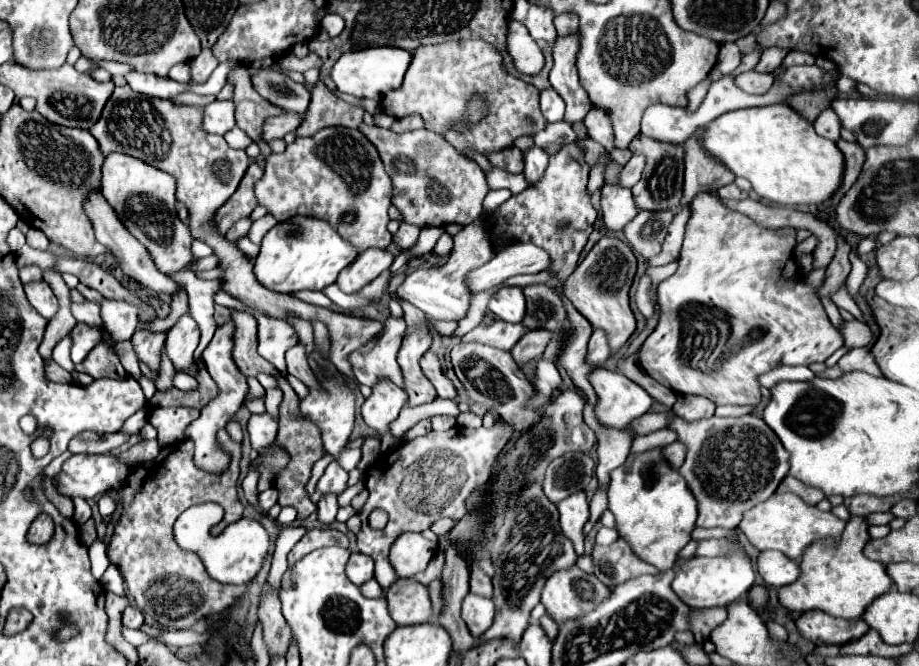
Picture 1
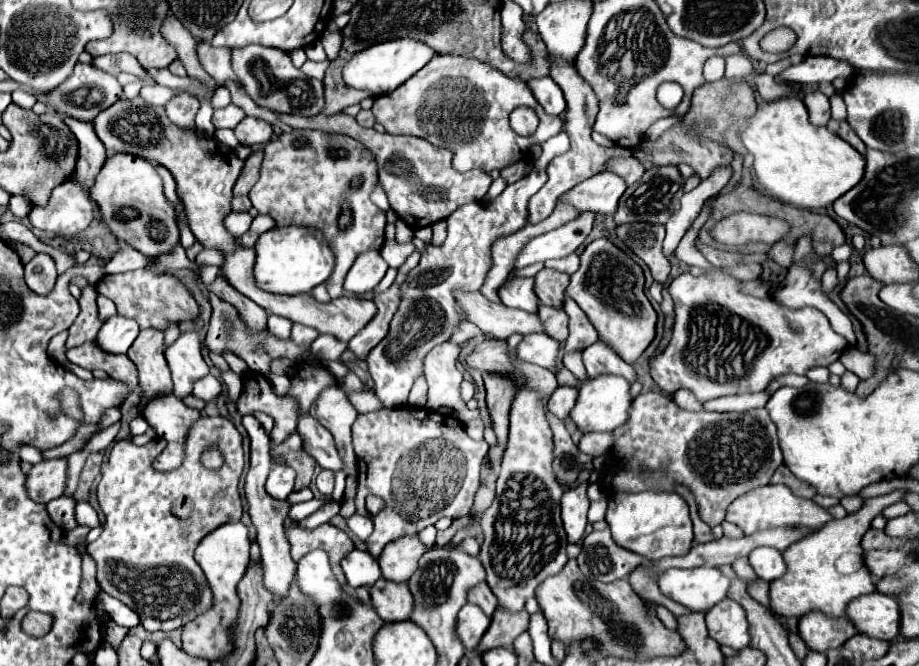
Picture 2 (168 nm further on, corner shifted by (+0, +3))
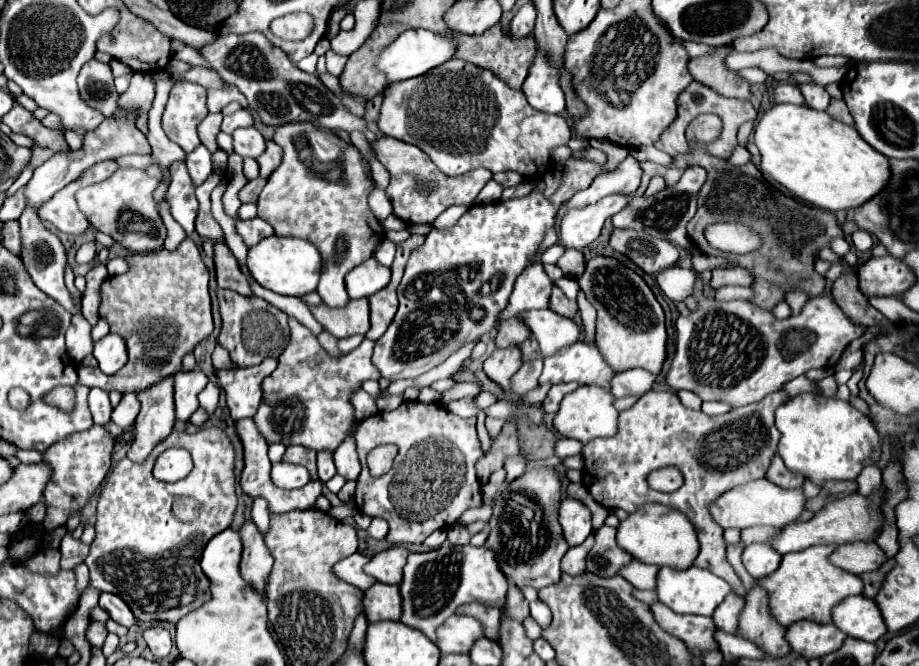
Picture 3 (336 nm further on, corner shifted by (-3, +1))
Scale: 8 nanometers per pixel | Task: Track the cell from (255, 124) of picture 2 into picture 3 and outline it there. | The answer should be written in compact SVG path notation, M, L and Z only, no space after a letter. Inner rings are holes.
M238 128L232 136L234 136L234 152L240 156L258 158L266 150L264 136L256 128Z

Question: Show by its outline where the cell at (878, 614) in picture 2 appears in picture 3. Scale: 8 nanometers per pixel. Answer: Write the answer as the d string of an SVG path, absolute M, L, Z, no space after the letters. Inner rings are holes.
M848 596L836 608L832 608L832 622L846 634L858 640L876 642L880 636L886 634L884 620L876 602L872 598Z

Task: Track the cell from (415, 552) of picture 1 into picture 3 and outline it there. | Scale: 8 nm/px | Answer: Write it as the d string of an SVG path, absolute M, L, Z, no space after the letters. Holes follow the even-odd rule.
M392 546L388 550L382 550L366 564L366 572L382 584L398 586L402 580L402 568L406 564L408 554L410 552L404 546Z

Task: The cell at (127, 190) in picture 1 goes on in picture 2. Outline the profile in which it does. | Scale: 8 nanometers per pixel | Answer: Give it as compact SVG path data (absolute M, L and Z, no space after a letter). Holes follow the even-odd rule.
M133 154L109 156L95 178L91 196L99 204L105 224L119 242L127 242L149 256L169 254L179 244L175 208L167 202L163 194L163 178L151 162Z

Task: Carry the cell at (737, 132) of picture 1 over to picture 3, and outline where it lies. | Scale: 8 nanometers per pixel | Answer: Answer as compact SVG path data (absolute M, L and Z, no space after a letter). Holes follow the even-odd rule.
M794 104L772 106L758 120L754 128L754 144L762 154L760 170L766 176L772 176L776 182L780 182L790 192L794 192L800 200L830 212L858 208L860 204L864 204L864 200L870 200L872 196L876 196L876 192L884 188L884 182L888 182L888 176L892 174L890 158L872 150L872 146L858 134L854 126L840 124L832 120L826 112L816 112L808 106L794 106Z

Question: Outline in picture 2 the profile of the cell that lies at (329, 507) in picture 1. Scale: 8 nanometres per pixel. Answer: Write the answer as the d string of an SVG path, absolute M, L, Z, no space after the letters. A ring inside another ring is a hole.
M321 470L321 474L317 476L317 490L323 496L331 496L333 486L335 486L335 474L329 472L329 470Z

